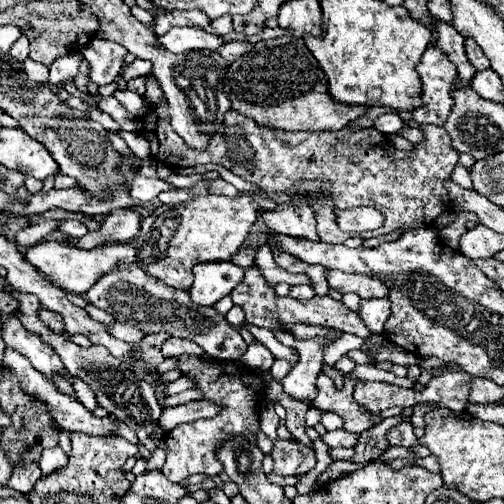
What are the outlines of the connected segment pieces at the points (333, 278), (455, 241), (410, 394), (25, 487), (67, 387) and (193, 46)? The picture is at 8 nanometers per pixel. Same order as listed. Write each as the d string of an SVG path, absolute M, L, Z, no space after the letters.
M326 270L326 280L332 290L338 290L340 294L354 292L364 300L370 298L384 298L388 296L388 288L384 282L372 276L360 276L360 274L344 274L340 270Z
M459 211L457 212L456 220L446 226L446 228L440 230L440 240L442 240L444 244L449 245L453 250L457 250L459 248L460 237L464 233L464 224L466 221L479 223L478 216L475 213Z
M358 382L354 388L354 400L364 406L378 422L378 412L390 406L414 406L426 402L424 392L408 390L388 382Z
M28 464L28 468L14 468L12 480L8 482L8 486L22 494L28 494L28 492L32 492L32 488L40 480L40 476L42 474L40 474L38 464Z
M56 374L56 376L52 376L52 384L62 392L62 394L68 394L72 400L76 400L76 392L74 392L74 388L72 388L72 384L62 376L62 374Z
M176 26L164 36L160 36L160 44L164 44L164 48L168 48L170 52L188 52L188 50L216 52L226 42L228 40L224 36L218 36L200 28L186 28L186 26Z

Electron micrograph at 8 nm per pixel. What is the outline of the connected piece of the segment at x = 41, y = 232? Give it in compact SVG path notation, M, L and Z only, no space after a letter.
M42 220L40 224L36 224L36 226L26 226L26 228L22 228L18 234L16 234L16 244L20 246L34 246L34 244L38 244L46 234L50 234L50 232L54 232L54 230L58 230L58 224L60 224L60 220Z

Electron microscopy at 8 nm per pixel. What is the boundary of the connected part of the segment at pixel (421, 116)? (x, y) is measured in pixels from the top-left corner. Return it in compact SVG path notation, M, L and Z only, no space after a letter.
M428 46L416 64L416 72L422 80L422 106L412 114L418 124L442 126L452 108L452 82L456 78L456 66L438 46Z

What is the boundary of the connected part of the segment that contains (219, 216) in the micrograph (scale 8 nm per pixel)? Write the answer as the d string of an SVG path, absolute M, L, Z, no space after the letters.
M240 192L232 198L204 194L176 206L160 204L142 220L140 234L136 238L136 264L150 276L164 280L168 286L190 288L194 280L192 266L198 262L230 260L246 240L252 224L256 222L258 210L260 206L248 192Z

